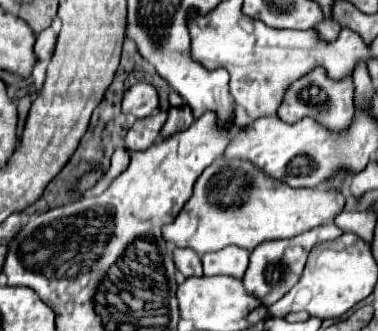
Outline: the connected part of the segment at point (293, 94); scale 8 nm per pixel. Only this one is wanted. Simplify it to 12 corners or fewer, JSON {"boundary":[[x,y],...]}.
{"boundary":[[318,68],[288,86],[276,114],[342,130],[354,116],[352,76]]}

